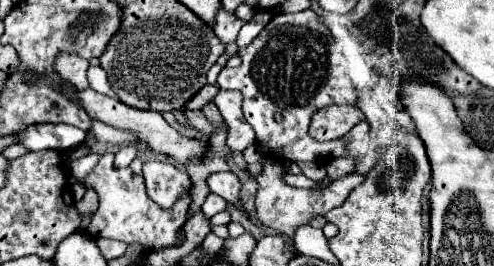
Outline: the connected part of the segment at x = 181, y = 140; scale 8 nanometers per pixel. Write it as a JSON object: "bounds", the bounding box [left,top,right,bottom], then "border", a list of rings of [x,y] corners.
{"bounds":[77,88,205,166],"border":[[[91,88],[87,90],[77,90],[77,100],[81,104],[81,108],[89,114],[89,118],[97,118],[101,122],[105,122],[107,126],[113,126],[117,130],[127,130],[127,132],[133,132],[137,134],[143,142],[147,142],[155,152],[161,152],[161,154],[169,154],[173,156],[173,160],[179,164],[179,166],[185,166],[187,160],[191,158],[199,158],[201,154],[205,154],[205,142],[201,140],[191,140],[191,138],[185,138],[183,134],[179,134],[173,126],[167,124],[167,120],[159,114],[159,112],[149,112],[149,110],[137,110],[137,108],[131,108],[131,106],[123,106],[119,100],[111,98],[111,96],[105,96],[105,94],[99,94]]]}

